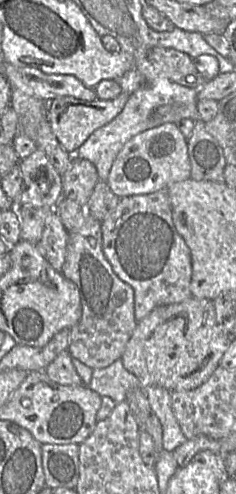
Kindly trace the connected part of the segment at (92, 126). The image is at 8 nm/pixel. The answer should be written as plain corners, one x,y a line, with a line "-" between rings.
122,92
112,100
95,98
92,101
85,101
75,97
58,97
48,101
47,118
51,130
62,147
68,153
74,154
95,130
108,124
122,111
129,96

